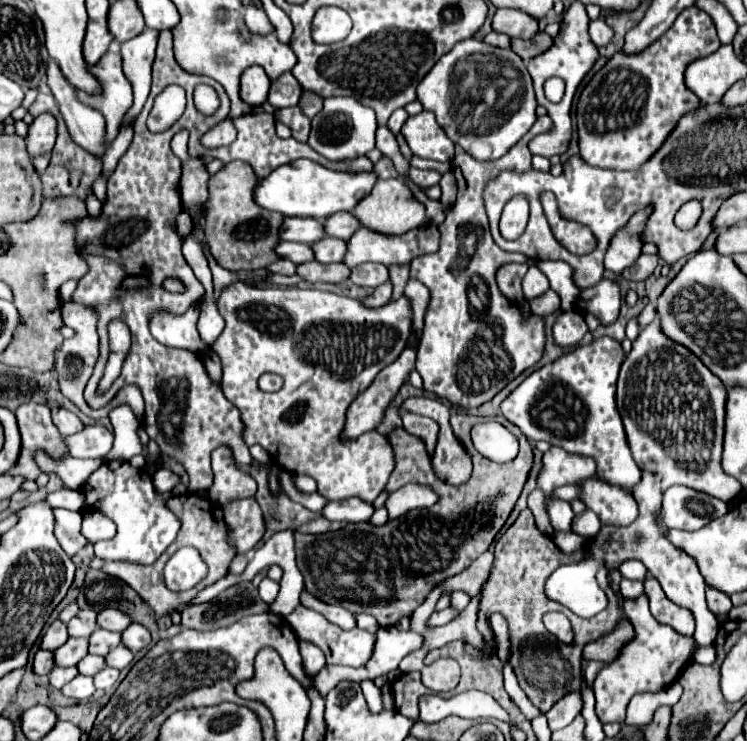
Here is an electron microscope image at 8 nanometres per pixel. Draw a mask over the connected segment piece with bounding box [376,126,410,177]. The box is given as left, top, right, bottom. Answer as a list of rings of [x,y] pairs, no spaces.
[[[378,126],[376,130],[376,148],[388,156],[392,160],[398,174],[404,177],[409,176],[409,162],[402,156],[400,150],[398,150],[398,142],[396,142],[396,136],[390,132],[388,126]]]

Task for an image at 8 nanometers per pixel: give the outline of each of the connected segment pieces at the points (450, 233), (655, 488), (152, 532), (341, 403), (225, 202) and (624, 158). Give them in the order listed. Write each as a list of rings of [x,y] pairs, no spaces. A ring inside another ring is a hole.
[[[540,116],[530,132],[500,160],[478,162],[470,154],[458,154],[452,162],[452,170],[458,180],[458,198],[448,210],[446,220],[438,226],[442,234],[440,250],[436,254],[418,256],[410,264],[410,276],[424,282],[432,294],[424,332],[418,344],[416,370],[420,372],[428,392],[464,410],[490,402],[510,380],[534,366],[544,354],[544,318],[536,314],[524,318],[520,306],[508,302],[496,286],[494,276],[500,266],[526,263],[528,258],[524,254],[504,252],[494,244],[482,192],[486,182],[496,178],[502,170],[516,170],[520,174],[530,170],[528,142],[550,128],[552,120],[548,116]],[[478,390],[484,394],[470,394]]]
[[[642,472],[642,480],[634,488],[634,498],[636,498],[638,508],[640,508],[638,520],[632,526],[626,526],[626,528],[616,528],[616,526],[602,524],[602,530],[592,540],[588,540],[588,548],[592,552],[596,552],[600,562],[604,562],[604,566],[610,568],[610,570],[618,568],[624,560],[630,560],[630,558],[644,562],[650,576],[654,576],[660,582],[664,594],[672,602],[676,602],[678,606],[688,608],[694,614],[694,618],[696,618],[696,632],[694,632],[696,642],[700,646],[714,644],[714,638],[716,638],[716,632],[718,632],[718,620],[708,610],[708,604],[706,604],[706,598],[704,598],[706,582],[704,582],[696,562],[688,554],[684,554],[684,550],[672,546],[662,536],[660,528],[656,526],[656,510],[662,508],[660,478],[656,478],[650,472]]]
[[[122,460],[104,462],[82,486],[85,508],[102,510],[114,520],[118,535],[110,541],[94,544],[95,556],[103,560],[122,560],[132,564],[150,564],[160,558],[160,554],[176,540],[180,532],[180,518],[166,506],[172,492],[158,492],[152,484],[152,476],[146,470],[132,468]]]
[[[246,284],[228,286],[220,300],[218,312],[226,322],[220,338],[210,346],[222,362],[224,396],[240,408],[246,426],[246,444],[260,444],[276,466],[292,474],[306,474],[318,482],[318,492],[328,500],[358,496],[374,502],[386,488],[394,470],[396,458],[392,444],[382,434],[364,434],[360,438],[340,438],[346,422],[346,410],[354,398],[364,392],[384,366],[392,364],[412,334],[412,310],[406,296],[382,308],[364,308],[358,300],[320,290],[298,288],[254,288]],[[322,324],[322,342],[308,336],[308,330]],[[264,372],[278,372],[284,386],[276,394],[266,394],[258,388],[258,378]]]
[[[230,162],[210,178],[210,200],[206,204],[204,234],[214,260],[228,270],[256,270],[276,262],[274,248],[280,242],[284,216],[256,206],[252,194],[258,176],[246,162]]]
[[[690,6],[680,12],[674,26],[640,54],[614,54],[590,80],[578,100],[580,156],[584,162],[604,170],[636,170],[660,150],[676,122],[700,106],[696,94],[684,86],[688,62],[720,48],[714,22],[704,10]]]

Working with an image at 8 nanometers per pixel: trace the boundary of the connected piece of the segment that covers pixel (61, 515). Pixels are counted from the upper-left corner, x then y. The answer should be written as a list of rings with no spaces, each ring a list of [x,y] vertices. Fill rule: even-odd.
[[[56,508],[54,516],[56,516],[56,538],[58,538],[60,546],[64,548],[64,552],[66,554],[78,554],[80,550],[84,550],[88,540],[80,534],[82,514],[70,512],[64,508]]]

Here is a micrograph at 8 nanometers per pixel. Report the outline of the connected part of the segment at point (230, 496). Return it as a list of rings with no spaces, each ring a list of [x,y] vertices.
[[[218,448],[212,452],[212,470],[214,470],[214,484],[208,490],[208,498],[216,504],[252,498],[256,494],[256,482],[248,472],[242,472],[228,448]]]

